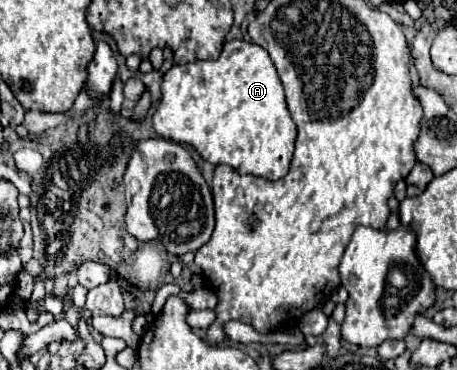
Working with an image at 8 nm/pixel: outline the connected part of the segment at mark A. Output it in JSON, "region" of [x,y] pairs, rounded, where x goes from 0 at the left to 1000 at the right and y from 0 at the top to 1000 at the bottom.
{"region":[[[505,108],[492,114],[475,162],[418,168],[400,178],[374,178],[352,227],[357,265],[335,308],[339,357],[365,378],[422,395],[435,422],[462,443],[510,449],[527,470],[554,470],[584,486],[611,486],[632,465],[641,427],[650,346],[628,297],[619,227],[606,189],[580,135],[554,114]]]}

